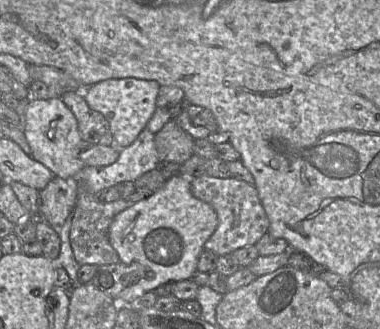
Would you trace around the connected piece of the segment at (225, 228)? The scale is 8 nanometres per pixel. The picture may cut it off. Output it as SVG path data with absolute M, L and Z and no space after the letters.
M202 175L191 182L192 195L208 203L216 212L218 225L204 244L204 250L216 256L255 245L268 232L270 223L254 185L235 178L216 178Z

